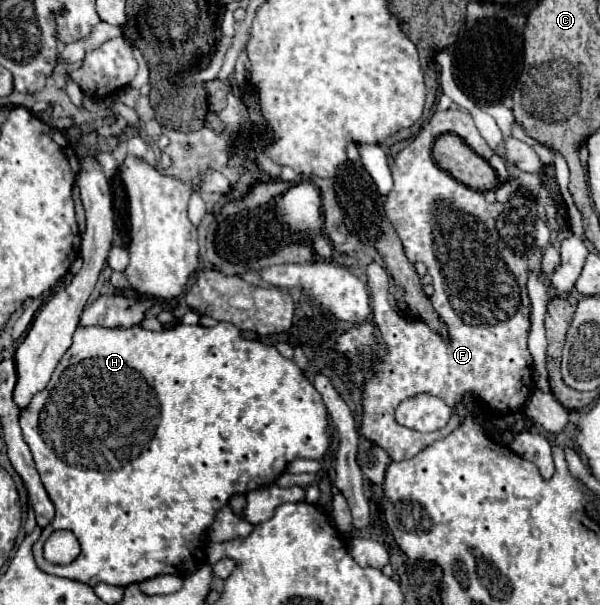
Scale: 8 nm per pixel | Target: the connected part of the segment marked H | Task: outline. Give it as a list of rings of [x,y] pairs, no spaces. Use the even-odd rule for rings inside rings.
[[[219,323],[217,327],[201,327],[201,325],[175,325],[165,331],[147,331],[143,327],[133,329],[105,329],[105,327],[77,327],[73,335],[73,345],[61,357],[49,385],[31,399],[31,405],[21,413],[19,419],[23,439],[29,445],[37,473],[41,483],[51,497],[57,515],[51,525],[42,530],[39,541],[33,545],[33,557],[37,567],[49,575],[65,577],[71,581],[81,581],[89,587],[97,583],[127,587],[131,583],[141,583],[153,579],[157,575],[179,575],[187,577],[197,571],[205,561],[205,549],[201,537],[213,523],[217,511],[229,501],[235,493],[249,493],[261,485],[271,485],[277,477],[285,471],[285,467],[293,459],[323,459],[325,451],[329,449],[329,435],[327,435],[327,409],[321,401],[317,389],[305,379],[301,369],[295,365],[293,359],[283,357],[273,345],[263,345],[259,341],[243,339],[239,329],[233,323]],[[69,529],[81,543],[81,557],[77,557],[69,565],[51,565],[43,559],[43,543],[53,531]]]

